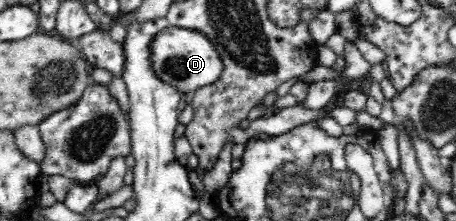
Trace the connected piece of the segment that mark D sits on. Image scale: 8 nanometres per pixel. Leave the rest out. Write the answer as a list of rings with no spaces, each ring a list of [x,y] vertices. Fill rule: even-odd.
[[[167,26],[154,37],[152,42],[152,68],[155,75],[182,94],[212,85],[222,76],[223,62],[212,41],[201,32]]]

